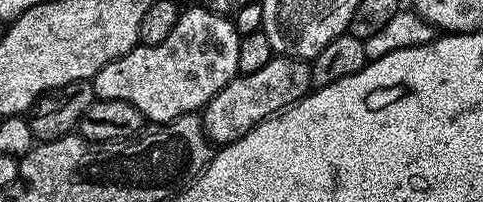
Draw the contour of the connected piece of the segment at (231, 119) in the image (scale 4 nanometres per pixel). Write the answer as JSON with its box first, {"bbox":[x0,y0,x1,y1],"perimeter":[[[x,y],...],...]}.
{"bbox":[201,56,313,147],"perimeter":[[[275,56],[267,64],[263,64],[259,72],[238,74],[204,106],[201,122],[205,125],[205,137],[218,147],[231,144],[247,136],[247,132],[251,132],[251,128],[255,128],[263,120],[296,104],[310,93],[312,86],[313,67],[308,61]]]}

